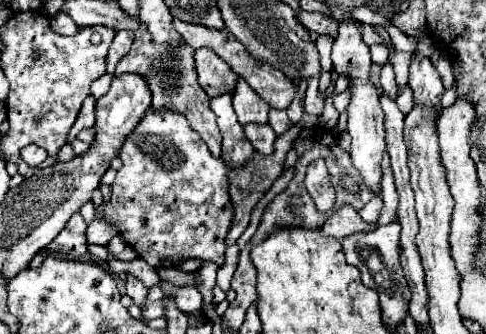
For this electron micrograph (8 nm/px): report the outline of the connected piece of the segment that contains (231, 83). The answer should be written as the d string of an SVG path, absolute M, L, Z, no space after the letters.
M197 49L195 51L195 65L199 73L199 83L205 93L213 99L223 93L233 93L237 75L229 71L229 65L213 51L213 49Z

